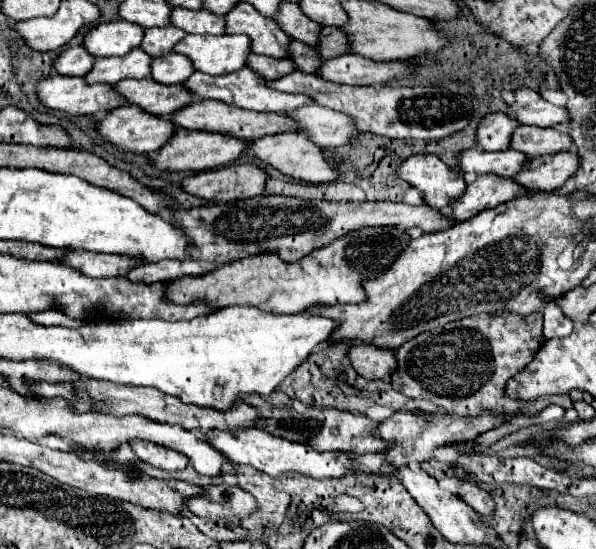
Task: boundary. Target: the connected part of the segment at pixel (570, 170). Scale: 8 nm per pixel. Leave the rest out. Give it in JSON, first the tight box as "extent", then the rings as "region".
{"extent":[516,151,580,191],"region":[[[562,151],[556,155],[534,157],[522,173],[516,175],[516,181],[524,189],[554,191],[560,189],[580,167],[580,155],[572,151]]]}

